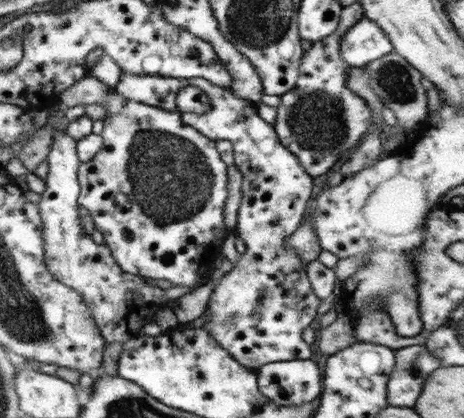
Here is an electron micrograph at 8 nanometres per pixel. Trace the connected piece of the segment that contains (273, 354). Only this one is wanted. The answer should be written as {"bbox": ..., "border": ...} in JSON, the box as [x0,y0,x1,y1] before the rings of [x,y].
{"bbox":[115,73,321,371],"border":[[[122,73],[122,78],[120,78],[120,83],[118,83],[118,86],[116,86],[115,91],[123,97],[126,97],[126,99],[136,101],[137,103],[158,106],[159,108],[170,110],[171,112],[178,112],[178,93],[180,93],[180,91],[186,87],[198,87],[198,89],[202,89],[202,91],[204,91],[204,93],[210,97],[210,103],[212,103],[213,108],[208,113],[203,113],[202,115],[199,113],[183,112],[182,121],[185,123],[185,125],[193,126],[194,129],[198,129],[200,133],[205,134],[206,137],[210,137],[210,139],[213,139],[214,141],[229,140],[232,142],[235,149],[234,164],[243,173],[243,197],[239,210],[237,236],[245,242],[245,252],[240,255],[238,265],[235,268],[232,268],[232,271],[229,271],[228,274],[224,275],[219,280],[219,284],[214,288],[206,311],[209,318],[207,319],[207,322],[204,324],[203,328],[212,334],[214,340],[218,340],[218,344],[228,349],[229,352],[233,354],[236,361],[239,361],[242,365],[245,365],[248,369],[254,371],[258,371],[263,365],[277,361],[308,360],[310,357],[312,357],[312,354],[316,353],[317,351],[315,349],[315,345],[308,344],[306,341],[304,341],[304,339],[302,339],[302,331],[306,331],[306,327],[310,327],[310,325],[312,325],[312,321],[316,319],[316,311],[318,311],[318,307],[320,307],[321,297],[318,297],[318,294],[314,291],[313,283],[310,281],[310,279],[308,279],[309,271],[306,271],[307,263],[305,262],[305,259],[297,252],[297,249],[294,249],[292,246],[287,244],[287,239],[289,239],[291,235],[294,235],[294,233],[297,232],[297,229],[300,229],[304,222],[304,215],[306,215],[306,211],[308,211],[308,203],[310,203],[310,199],[312,199],[312,195],[314,195],[316,179],[306,171],[306,168],[302,165],[302,162],[298,159],[298,157],[296,157],[296,155],[294,155],[294,153],[292,153],[285,145],[282,145],[281,138],[277,137],[277,131],[275,130],[274,125],[266,122],[265,119],[261,117],[260,109],[258,106],[256,106],[256,103],[238,98],[231,90],[229,91],[228,89],[222,89],[222,87],[218,87],[218,85],[214,85],[213,82],[207,81],[204,78],[186,80],[161,76],[136,76]]]}

